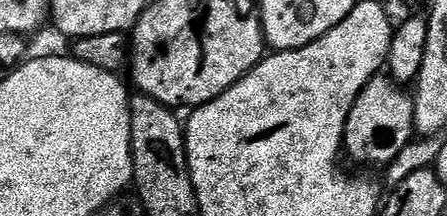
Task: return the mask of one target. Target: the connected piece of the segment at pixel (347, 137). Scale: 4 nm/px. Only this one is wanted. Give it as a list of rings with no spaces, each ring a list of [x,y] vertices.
[[[379,74],[360,90],[356,102],[346,119],[344,130],[345,155],[354,160],[383,160],[388,166],[415,139],[414,97],[389,74]]]

